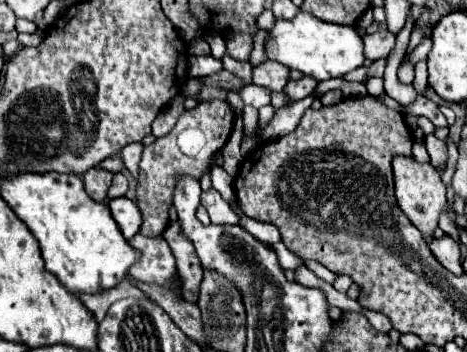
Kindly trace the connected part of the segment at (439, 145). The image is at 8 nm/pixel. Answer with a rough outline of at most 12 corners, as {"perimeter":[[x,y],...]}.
{"perimeter":[[425,138],[431,164],[443,170],[447,164],[447,142]]}

